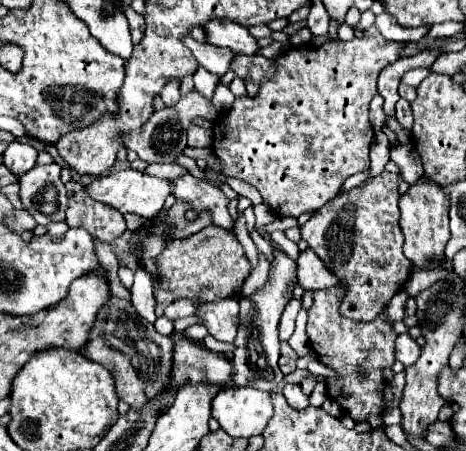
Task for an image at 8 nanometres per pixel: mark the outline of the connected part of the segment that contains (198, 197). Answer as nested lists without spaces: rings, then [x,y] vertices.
[[[185,173],[185,175],[181,175],[179,179],[175,179],[171,183],[173,183],[171,195],[177,201],[187,203],[189,209],[195,211],[197,215],[201,211],[209,211],[211,221],[213,221],[215,227],[229,229],[229,231],[235,229],[233,227],[235,219],[227,211],[229,199],[225,197],[225,193],[219,187],[215,187],[213,183],[209,183],[201,177],[193,177],[191,173]]]

